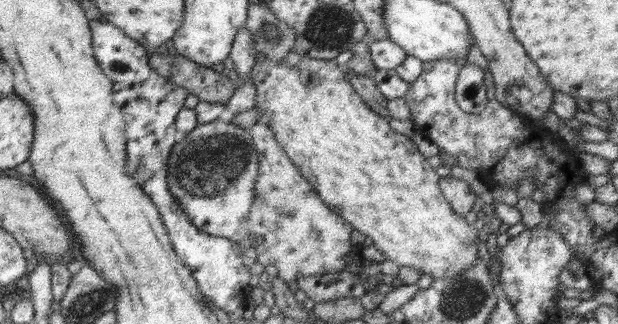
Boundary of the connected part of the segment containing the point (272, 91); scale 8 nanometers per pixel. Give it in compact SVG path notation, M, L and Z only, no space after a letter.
M290 51L288 57L280 63L274 63L270 59L256 63L250 71L250 82L256 85L257 97L256 107L260 109L260 119L263 115L268 117L268 127L274 132L274 138L282 149L287 153L287 156L292 160L292 163L300 170L300 174L308 180L310 186L316 190L320 199L330 207L330 209L336 209L336 213L340 213L346 221L353 227L354 230L358 230L366 237L370 237L374 242L374 246L388 261L396 263L399 267L414 267L416 271L420 271L421 274L430 275L432 279L444 279L444 277L456 277L460 275L462 271L470 269L472 265L476 265L476 259L478 257L479 237L478 229L474 225L468 223L464 214L458 214L454 212L450 202L446 200L440 186L438 185L438 179L440 175L430 166L428 162L429 158L420 154L416 143L410 138L410 136L402 135L402 133L396 132L390 126L390 122L380 114L375 113L372 109L366 106L366 103L355 93L355 89L352 87L348 80L347 71L340 67L334 60L323 60L304 56L302 54Z

